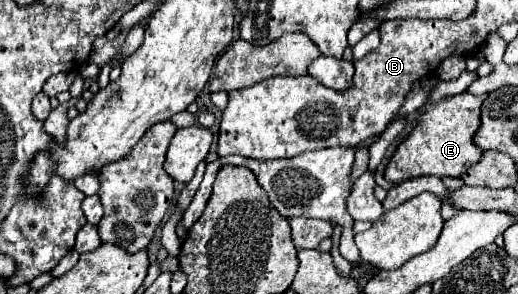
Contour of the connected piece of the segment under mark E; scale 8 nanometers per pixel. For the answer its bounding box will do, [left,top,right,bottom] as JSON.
[384,93,482,183]

